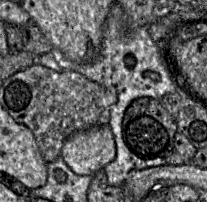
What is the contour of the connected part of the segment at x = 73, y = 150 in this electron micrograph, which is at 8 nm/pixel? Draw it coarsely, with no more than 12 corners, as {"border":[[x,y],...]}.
{"border":[[108,124],[70,135],[61,157],[94,175],[116,157]]}

